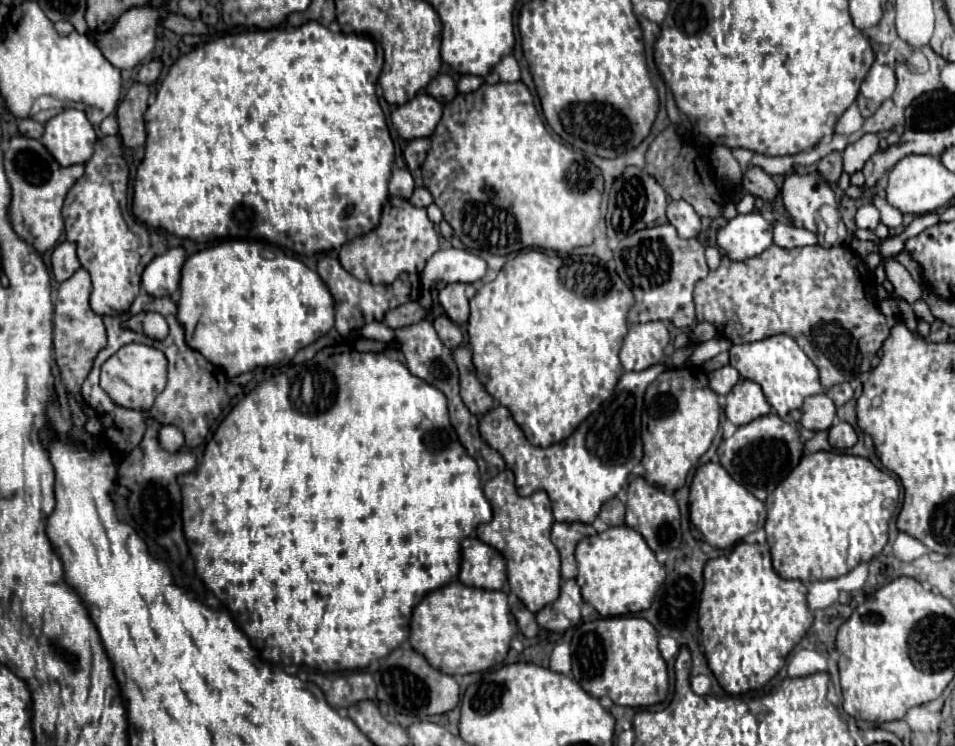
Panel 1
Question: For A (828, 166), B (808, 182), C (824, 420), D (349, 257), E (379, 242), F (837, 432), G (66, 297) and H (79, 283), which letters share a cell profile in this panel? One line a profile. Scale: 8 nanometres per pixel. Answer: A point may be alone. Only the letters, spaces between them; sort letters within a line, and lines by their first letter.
A
B
C
D E
F
G H

